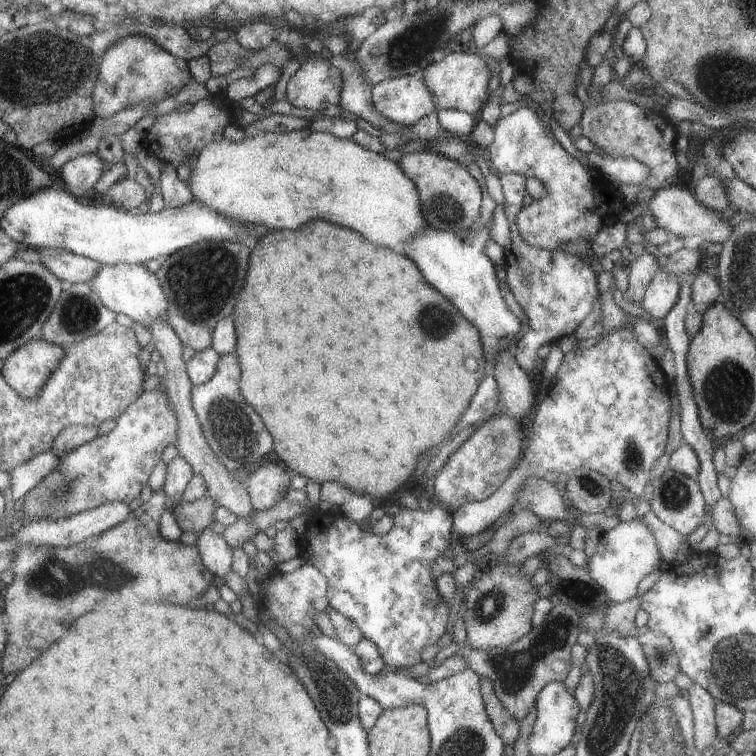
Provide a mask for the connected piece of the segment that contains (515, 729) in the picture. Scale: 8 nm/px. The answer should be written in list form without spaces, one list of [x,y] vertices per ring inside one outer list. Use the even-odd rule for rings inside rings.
[[[484,676],[478,677],[479,689],[484,703],[485,712],[494,732],[501,738],[505,746],[514,744],[519,734],[519,720],[515,720],[513,716],[507,714],[507,710],[503,710],[501,702],[495,696],[495,690],[491,680],[487,680]]]

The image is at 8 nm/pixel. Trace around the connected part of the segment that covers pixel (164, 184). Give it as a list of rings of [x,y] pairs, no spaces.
[[[162,162],[159,172],[159,188],[164,208],[175,208],[186,204],[191,200],[191,194],[187,190],[187,186],[181,180],[180,172],[173,164]]]

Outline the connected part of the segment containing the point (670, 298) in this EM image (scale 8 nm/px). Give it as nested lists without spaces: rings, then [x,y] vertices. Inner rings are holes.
[[[657,271],[645,288],[639,306],[656,322],[671,312],[679,294],[677,280],[675,274]]]

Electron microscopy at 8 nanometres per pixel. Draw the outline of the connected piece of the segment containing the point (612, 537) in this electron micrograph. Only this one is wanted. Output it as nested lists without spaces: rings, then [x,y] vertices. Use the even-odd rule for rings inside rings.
[[[637,515],[629,522],[619,521],[617,526],[600,533],[594,552],[587,558],[585,570],[598,588],[603,590],[608,601],[622,602],[635,596],[643,576],[659,570],[661,562],[651,532],[647,532],[647,528],[641,524],[641,515]]]

